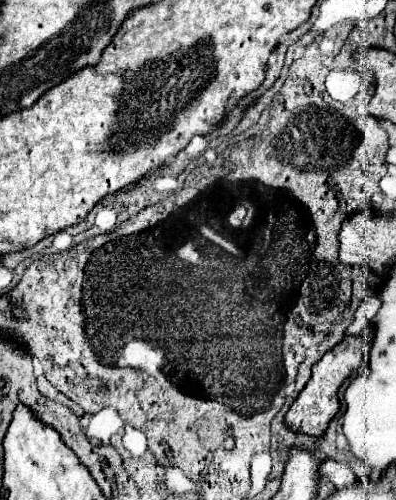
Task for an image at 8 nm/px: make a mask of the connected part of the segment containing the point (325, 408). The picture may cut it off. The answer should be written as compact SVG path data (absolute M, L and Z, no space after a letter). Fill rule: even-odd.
M352 337L346 341L340 341L332 351L328 351L314 367L312 367L312 377L306 383L306 387L300 391L298 399L292 403L290 411L286 413L284 421L286 425L296 431L304 433L310 437L322 437L328 429L328 423L332 417L338 413L338 387L354 369L358 369L364 361L364 339L362 337Z

